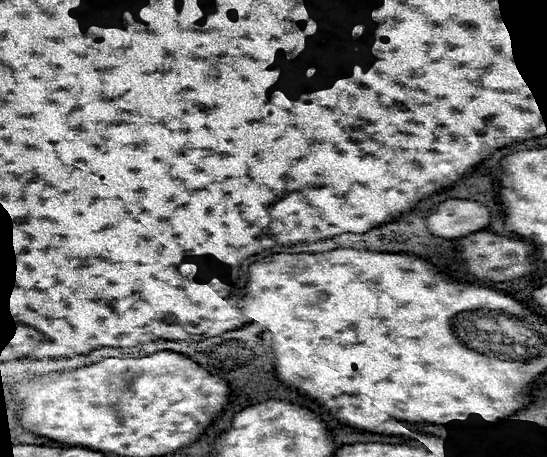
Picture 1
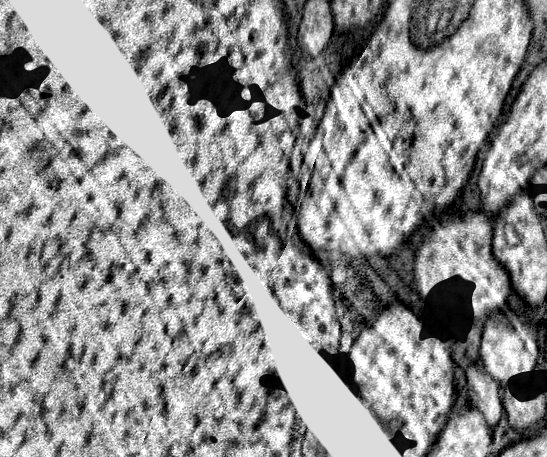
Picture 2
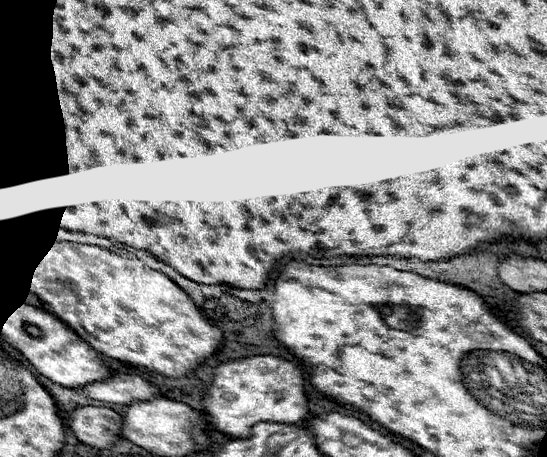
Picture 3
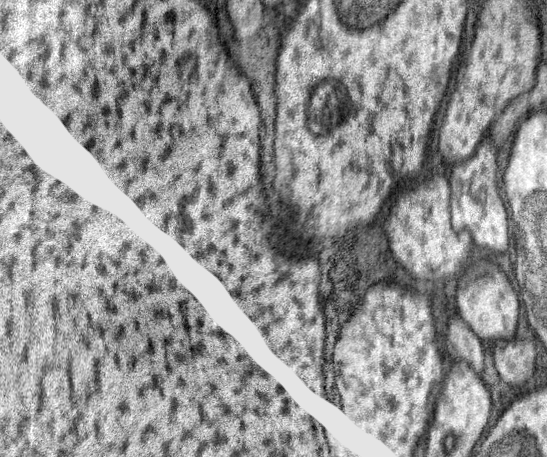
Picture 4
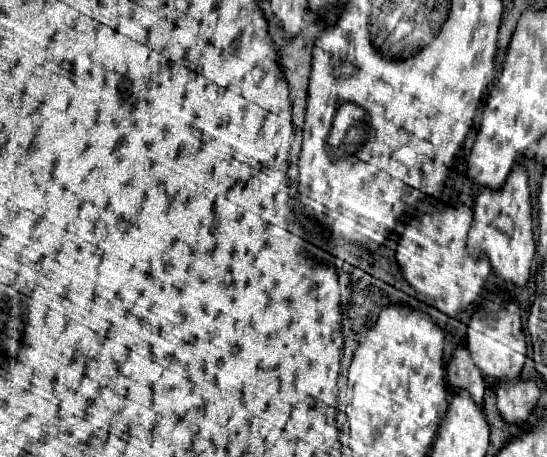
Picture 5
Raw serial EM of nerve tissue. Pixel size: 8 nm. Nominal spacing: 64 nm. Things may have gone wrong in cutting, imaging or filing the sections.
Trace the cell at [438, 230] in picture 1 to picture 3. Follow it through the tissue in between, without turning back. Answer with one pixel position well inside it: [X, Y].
[524, 276]

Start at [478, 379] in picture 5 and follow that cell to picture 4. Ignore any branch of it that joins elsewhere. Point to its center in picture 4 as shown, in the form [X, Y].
[461, 344]

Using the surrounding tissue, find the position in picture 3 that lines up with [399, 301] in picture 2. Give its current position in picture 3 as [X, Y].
[221, 342]

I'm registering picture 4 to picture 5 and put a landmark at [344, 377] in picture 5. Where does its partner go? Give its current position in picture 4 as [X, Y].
[329, 355]

